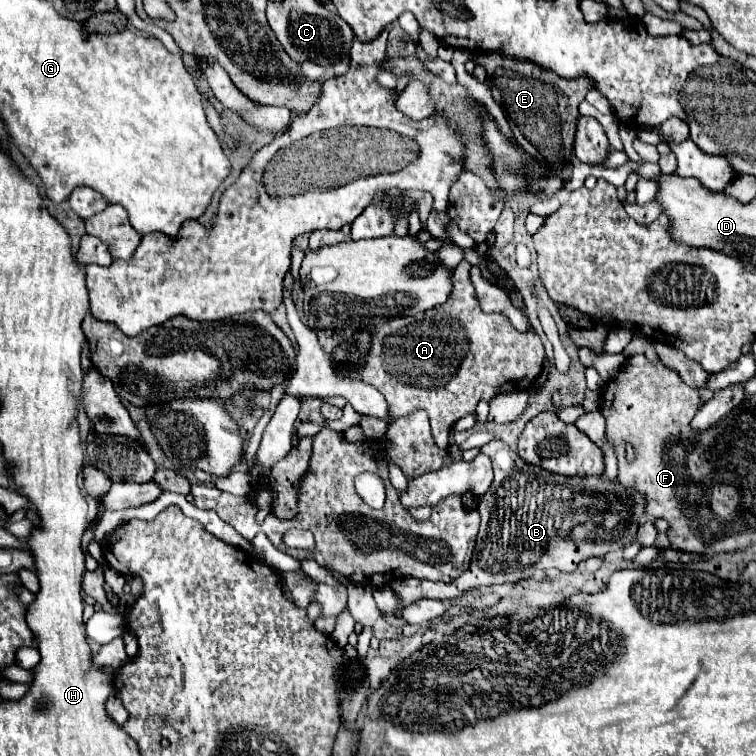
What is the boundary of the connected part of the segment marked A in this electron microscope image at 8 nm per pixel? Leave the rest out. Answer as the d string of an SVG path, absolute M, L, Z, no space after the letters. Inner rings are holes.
M461 261L453 269L451 273L453 291L443 305L437 305L427 313L419 313L415 317L397 317L381 325L371 337L371 347L365 365L359 371L361 381L365 385L375 387L385 397L391 423L411 415L417 409L427 411L431 421L431 435L439 449L445 449L449 445L447 441L449 427L467 413L473 413L481 399L489 401L499 393L531 389L537 375L541 373L545 359L543 343L537 335L517 333L515 327L509 323L509 319L505 319L503 315L481 311L475 299L473 285L469 281L469 269L471 265L467 261Z

